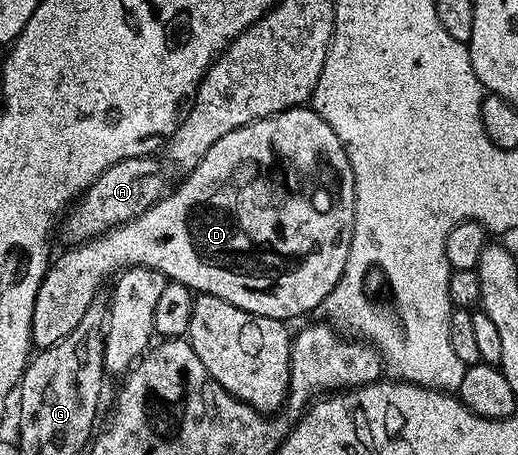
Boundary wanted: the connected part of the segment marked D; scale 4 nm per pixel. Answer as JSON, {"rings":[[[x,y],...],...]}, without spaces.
{"rings":[[[311,106],[292,107],[288,111],[234,129],[226,133],[226,137],[218,137],[218,141],[214,141],[214,145],[206,149],[206,157],[202,157],[195,169],[187,172],[183,178],[184,184],[177,191],[169,190],[163,199],[159,199],[153,207],[143,211],[136,219],[113,227],[111,231],[96,239],[69,246],[68,252],[57,259],[55,256],[48,272],[44,274],[38,297],[34,297],[34,317],[30,325],[33,348],[52,347],[58,341],[62,341],[62,337],[66,337],[72,332],[74,325],[82,321],[82,313],[86,313],[86,309],[90,309],[90,305],[101,294],[100,286],[104,282],[107,284],[113,276],[129,267],[152,267],[158,273],[162,273],[165,279],[186,285],[193,293],[222,297],[222,301],[230,301],[230,305],[246,309],[246,313],[258,313],[262,317],[274,317],[285,321],[293,321],[292,319],[306,314],[307,311],[315,312],[323,298],[334,289],[334,285],[338,285],[346,269],[346,253],[350,249],[354,233],[354,173],[350,169],[346,149],[342,141],[338,141],[338,133],[334,133],[334,129],[330,129],[330,125],[326,125],[326,121],[322,121],[322,117],[318,117],[318,113],[312,110]]]}

